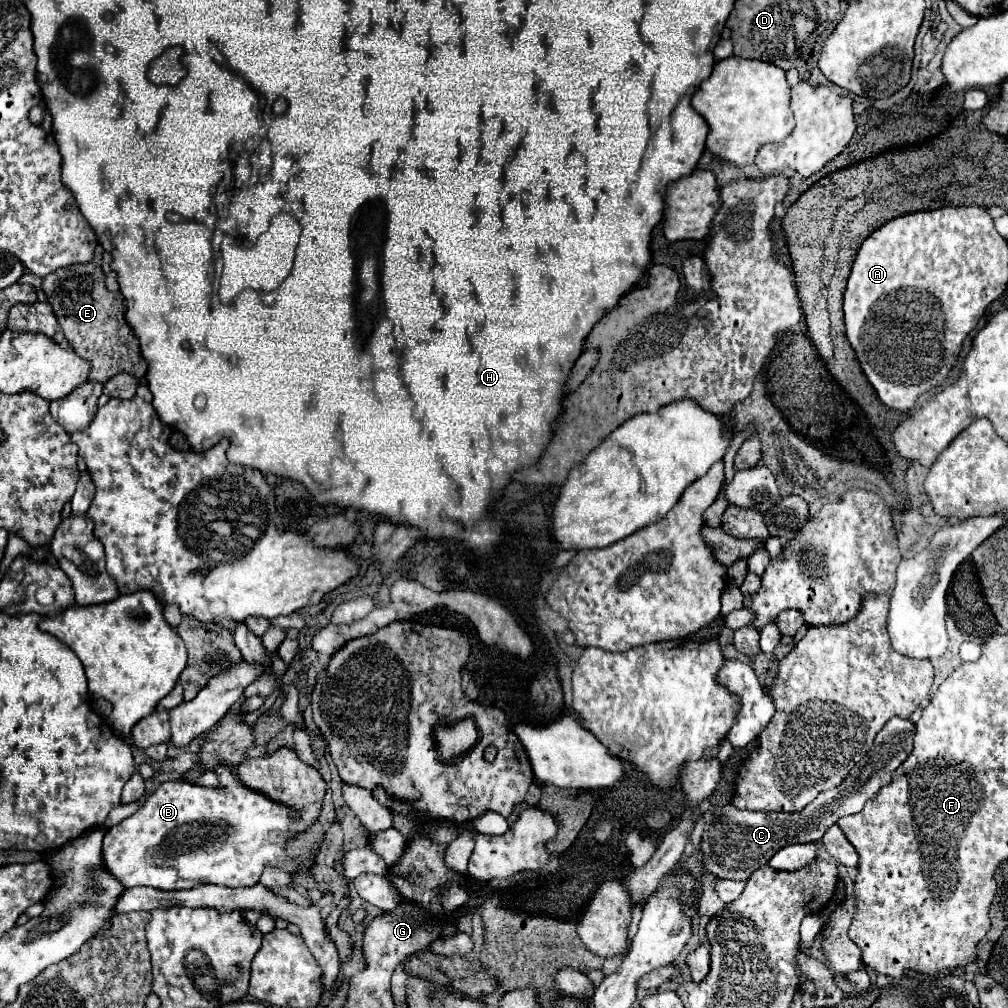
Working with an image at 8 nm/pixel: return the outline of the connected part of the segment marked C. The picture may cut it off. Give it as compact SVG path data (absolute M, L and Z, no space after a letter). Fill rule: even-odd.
M892 717L882 731L876 735L872 749L860 759L858 765L852 767L852 771L846 775L846 779L840 783L840 787L834 787L830 791L820 793L810 805L806 805L802 811L796 813L764 813L764 811L740 811L734 805L724 807L710 807L704 809L704 863L710 873L722 879L732 881L746 881L752 871L764 867L770 857L780 851L786 845L792 843L808 843L818 841L830 829L836 819L844 815L858 813L866 801L870 801L882 785L892 781L892 773L900 767L900 763L906 761L912 745L914 745L914 733L916 725L910 719Z

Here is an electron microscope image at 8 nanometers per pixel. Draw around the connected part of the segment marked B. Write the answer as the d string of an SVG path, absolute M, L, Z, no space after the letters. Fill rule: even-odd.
M220 769L220 773L216 773L220 785L218 787L198 787L198 785L186 785L186 781L170 781L170 783L162 783L150 797L148 801L130 817L126 817L122 823L114 825L108 829L108 833L104 835L104 861L106 867L110 869L110 873L122 881L122 885L128 887L136 887L136 885L150 885L156 889L164 889L164 891L172 891L172 889L194 889L206 883L216 883L216 885L226 885L226 887L252 887L258 883L260 875L264 873L266 867L274 867L286 873L296 873L296 871L308 871L314 865L316 853L306 853L300 857L288 855L286 845L292 841L292 833L290 833L290 825L300 821L300 813L296 813L294 809L288 809L288 805L280 805L280 801L270 801L270 797L264 797L264 793L256 793L254 789L248 789L230 769Z

